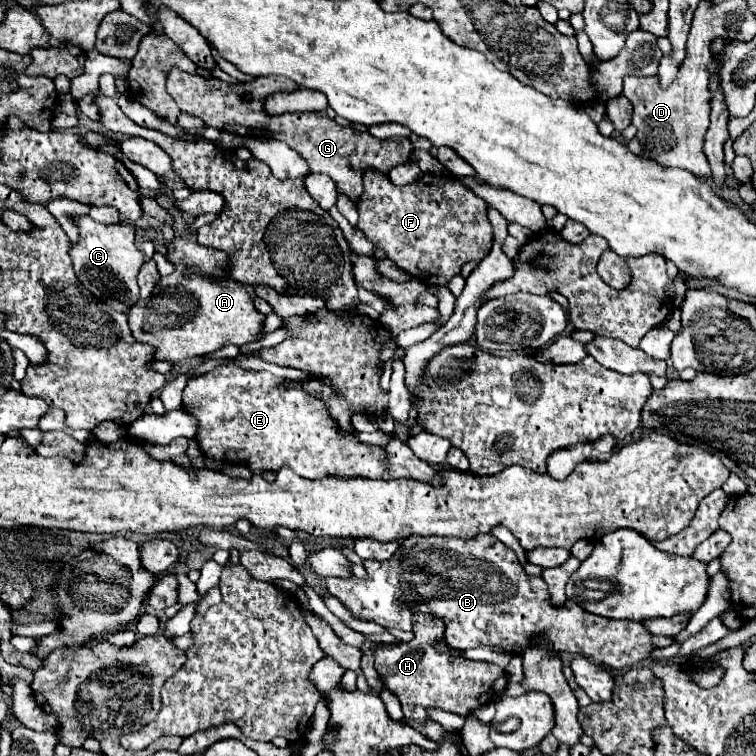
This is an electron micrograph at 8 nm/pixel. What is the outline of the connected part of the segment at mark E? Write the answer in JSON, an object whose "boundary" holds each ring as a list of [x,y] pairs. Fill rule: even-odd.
{"boundary":[[[222,364],[212,372],[198,374],[188,378],[182,408],[196,416],[198,420],[198,446],[202,454],[214,462],[224,464],[244,464],[252,474],[262,474],[264,480],[274,480],[276,472],[282,468],[292,468],[298,476],[314,480],[324,476],[344,476],[344,478],[380,478],[390,480],[388,470],[384,468],[384,448],[374,444],[364,444],[356,436],[358,432],[342,432],[332,420],[328,406],[320,398],[312,398],[298,388],[282,388],[282,378],[264,372],[248,370],[238,364]]]}

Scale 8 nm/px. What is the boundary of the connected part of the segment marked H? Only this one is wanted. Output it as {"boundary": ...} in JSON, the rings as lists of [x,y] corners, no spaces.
{"boundary":[[[414,616],[414,640],[410,642],[394,642],[394,644],[380,644],[374,652],[374,668],[378,676],[382,678],[384,686],[400,700],[404,716],[424,722],[424,710],[428,706],[438,706],[446,712],[454,712],[460,716],[466,716],[474,712],[476,708],[494,702],[498,692],[504,692],[508,678],[502,668],[496,668],[486,662],[474,661],[464,658],[462,650],[448,648],[444,652],[436,650],[436,644],[444,640],[444,622],[436,620],[434,616]]]}

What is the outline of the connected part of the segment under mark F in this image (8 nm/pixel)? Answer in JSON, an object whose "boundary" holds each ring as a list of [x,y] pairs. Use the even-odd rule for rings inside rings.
{"boundary":[[[366,168],[362,180],[364,192],[358,204],[358,228],[376,248],[382,248],[392,262],[400,264],[404,272],[408,272],[422,284],[446,286],[450,278],[460,274],[466,262],[480,262],[492,248],[492,224],[488,220],[488,204],[454,178],[422,174],[416,182],[408,186],[394,186],[388,176],[376,174],[372,168]]]}

